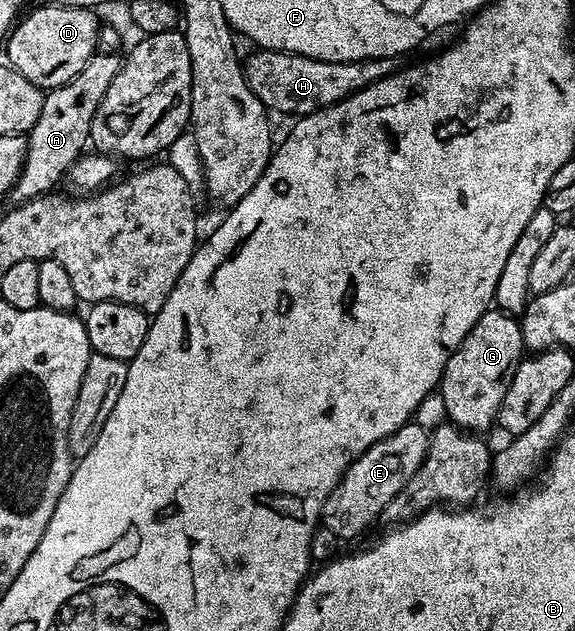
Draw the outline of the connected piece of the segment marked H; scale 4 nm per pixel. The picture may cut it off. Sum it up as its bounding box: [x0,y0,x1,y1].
[242,50,397,118]

